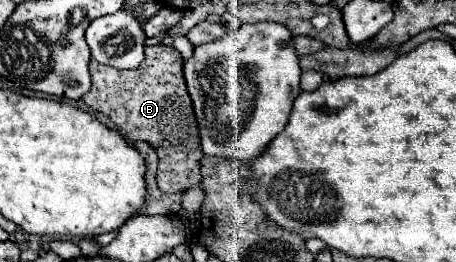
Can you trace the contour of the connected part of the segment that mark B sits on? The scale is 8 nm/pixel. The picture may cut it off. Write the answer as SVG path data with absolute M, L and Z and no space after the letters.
M164 44L146 46L146 58L134 70L116 70L112 66L102 66L96 60L90 60L92 88L82 98L90 108L106 114L128 140L134 140L134 142L144 140L156 148L158 158L160 158L160 166L158 166L158 174L156 174L158 186L162 192L170 192L170 194L184 192L184 190L200 184L200 158L204 156L202 146L200 146L196 114L194 114L192 100L186 90L186 82L184 82L184 74L182 74L182 62L184 62L184 58L180 56L180 52L174 50L172 46L164 46Z

